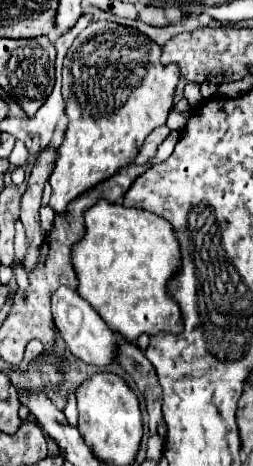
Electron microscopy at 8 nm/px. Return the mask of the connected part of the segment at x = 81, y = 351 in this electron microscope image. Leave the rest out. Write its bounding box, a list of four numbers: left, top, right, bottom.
[52,286,116,366]

